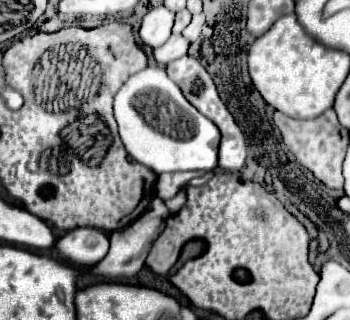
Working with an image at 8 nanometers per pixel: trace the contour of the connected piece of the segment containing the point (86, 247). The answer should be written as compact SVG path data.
M72 229L58 237L56 251L74 265L96 265L108 253L108 235L100 229Z

